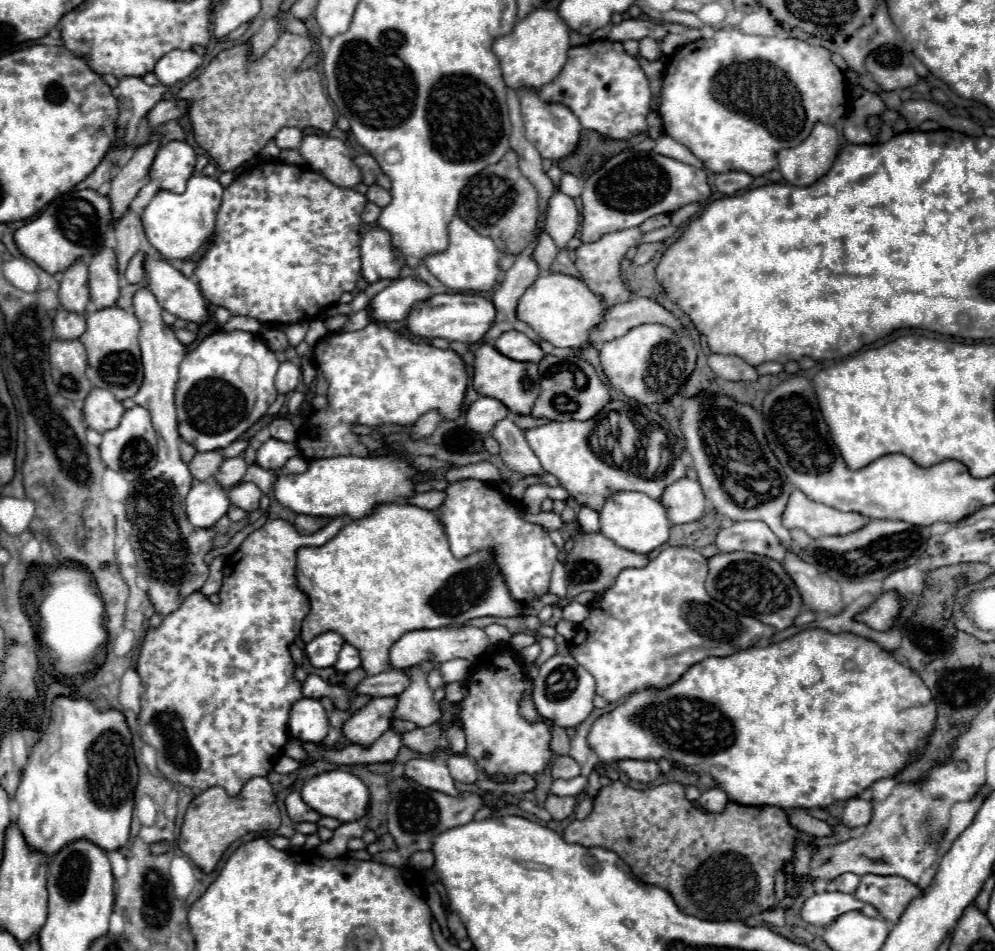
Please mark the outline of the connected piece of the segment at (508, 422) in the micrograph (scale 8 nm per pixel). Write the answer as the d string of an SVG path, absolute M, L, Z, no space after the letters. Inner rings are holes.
M510 415L502 419L492 429L490 435L500 443L500 457L504 465L510 471L514 471L518 477L530 477L530 475L542 477L546 473L534 451L528 447L524 439L524 431L518 425L514 425Z

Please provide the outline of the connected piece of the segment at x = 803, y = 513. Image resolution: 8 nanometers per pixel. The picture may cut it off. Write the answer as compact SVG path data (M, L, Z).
M794 489L782 523L788 529L798 527L810 537L824 537L858 531L860 527L864 527L864 523L868 523L868 519L860 513L842 513L824 503L816 503L808 499L800 489Z

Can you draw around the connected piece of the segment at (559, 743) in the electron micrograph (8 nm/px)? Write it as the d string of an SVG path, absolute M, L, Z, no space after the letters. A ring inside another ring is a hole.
M552 727L552 743L550 749L554 751L554 755L568 755L570 751L570 737L566 733L566 729L562 727Z

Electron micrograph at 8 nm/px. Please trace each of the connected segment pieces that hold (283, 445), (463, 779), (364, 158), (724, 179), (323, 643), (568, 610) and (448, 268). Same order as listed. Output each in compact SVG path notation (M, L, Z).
M268 439L256 455L256 463L264 469L270 471L280 471L284 467L284 463L294 457L300 455L300 447L296 447L296 441L280 441L280 439Z
M450 755L446 763L450 769L450 775L458 783L476 783L480 777L476 763L466 755Z
M360 155L354 159L354 163L362 173L362 183L366 183L366 185L372 185L376 181L376 177L382 173L378 163L370 155Z
M730 171L724 175L716 175L716 187L726 195L734 195L734 193L746 189L750 183L752 183L752 175L748 175L744 171Z
M328 631L306 645L306 655L314 667L332 667L338 659L342 645L344 645L342 635Z
M572 601L570 605L566 605L566 607L562 609L562 619L564 619L564 621L570 621L570 623L580 625L580 623L588 617L588 613L590 613L590 607L580 605L580 603Z
M458 215L450 221L448 235L450 235L450 239L448 239L446 251L424 257L424 265L428 267L428 271L454 291L488 291L488 289L492 289L492 285L498 281L498 275L500 275L500 269L498 269L500 251L496 249L494 241L478 235Z

